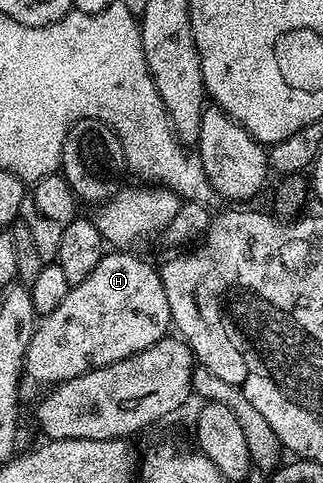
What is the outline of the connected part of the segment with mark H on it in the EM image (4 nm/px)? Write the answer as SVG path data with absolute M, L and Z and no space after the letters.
M135 252L104 253L97 268L93 268L85 280L74 283L65 300L61 300L51 314L42 315L33 332L33 340L29 340L26 377L50 384L68 382L88 374L90 370L117 364L117 360L125 360L157 344L157 340L168 337L172 326L169 296L165 296L165 284L161 284L158 269L154 265L151 267L145 259L138 258Z

